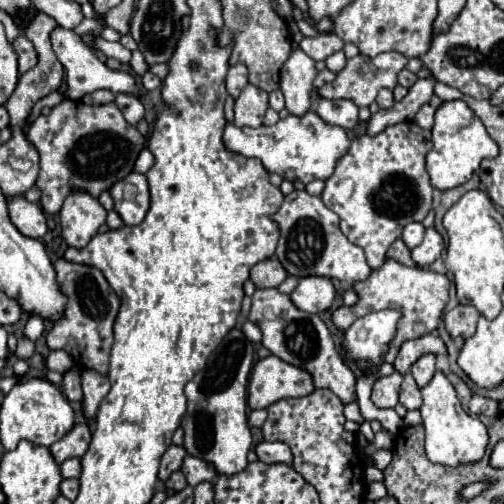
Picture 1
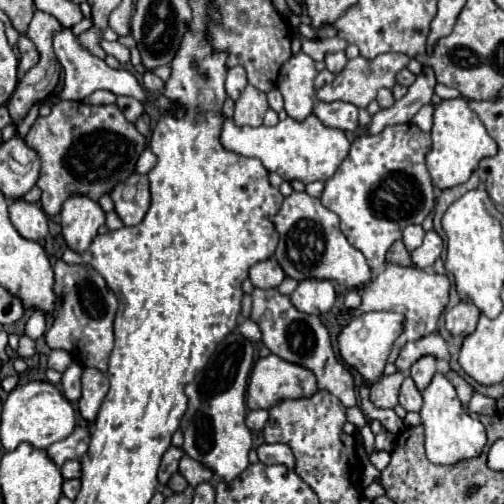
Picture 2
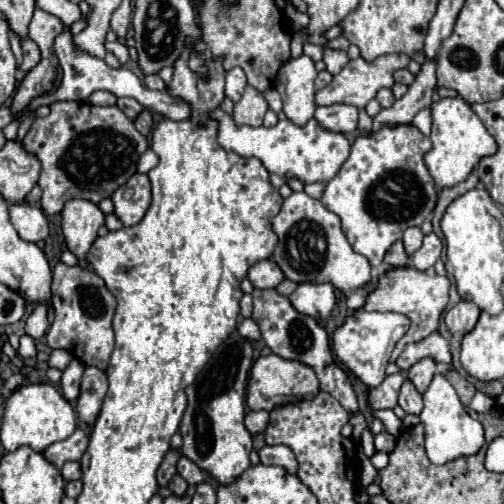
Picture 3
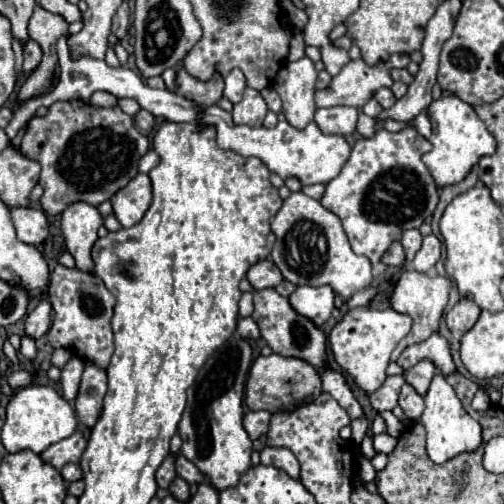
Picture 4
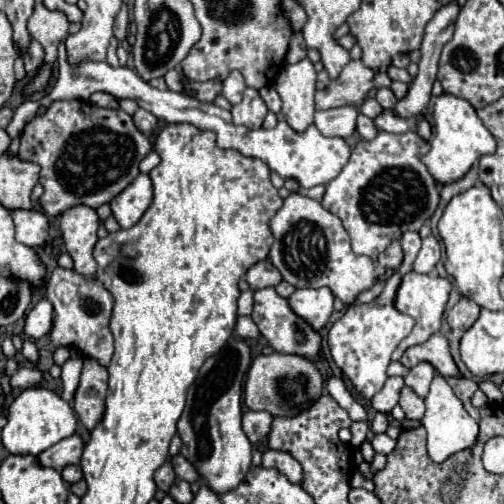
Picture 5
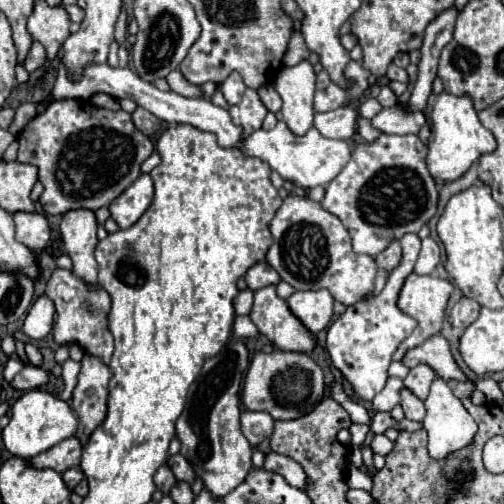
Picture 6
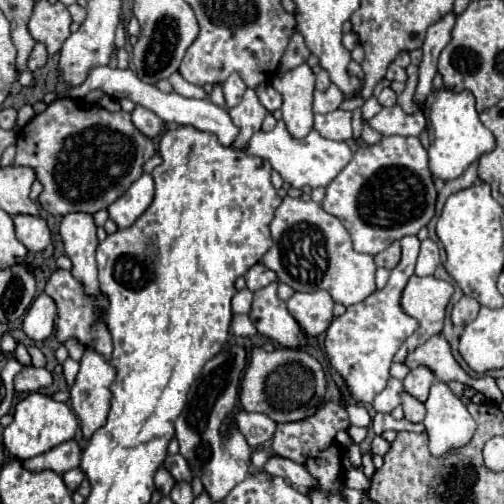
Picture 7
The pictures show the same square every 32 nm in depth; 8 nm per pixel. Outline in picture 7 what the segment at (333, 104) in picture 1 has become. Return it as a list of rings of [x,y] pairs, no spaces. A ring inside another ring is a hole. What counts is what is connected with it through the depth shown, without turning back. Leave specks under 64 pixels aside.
[[[334,110],[328,114],[316,114],[314,128],[330,140],[350,140],[352,138],[352,112]]]

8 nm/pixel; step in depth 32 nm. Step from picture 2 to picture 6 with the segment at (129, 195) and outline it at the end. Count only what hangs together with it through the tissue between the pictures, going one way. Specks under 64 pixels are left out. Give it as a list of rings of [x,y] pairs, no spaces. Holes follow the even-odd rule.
[[[140,174],[140,178],[110,204],[112,218],[118,222],[120,228],[130,228],[146,212],[152,196],[154,188],[150,174]]]

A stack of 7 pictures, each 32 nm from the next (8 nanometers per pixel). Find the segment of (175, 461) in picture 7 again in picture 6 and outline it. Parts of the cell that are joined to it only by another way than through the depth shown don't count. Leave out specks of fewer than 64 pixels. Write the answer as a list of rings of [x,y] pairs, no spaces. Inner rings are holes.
[[[182,454],[168,456],[168,466],[172,468],[172,472],[174,472],[174,476],[176,476],[178,480],[184,480],[184,482],[190,482],[190,484],[194,482],[196,474],[194,474],[194,470],[192,470],[190,462],[188,462]]]

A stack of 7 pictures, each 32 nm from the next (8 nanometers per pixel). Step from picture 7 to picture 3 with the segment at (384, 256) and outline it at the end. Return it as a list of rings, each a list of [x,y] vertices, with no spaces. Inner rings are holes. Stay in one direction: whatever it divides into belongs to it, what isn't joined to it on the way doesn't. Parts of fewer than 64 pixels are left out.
[[[398,240],[398,242],[394,242],[392,246],[390,246],[390,250],[386,252],[386,258],[384,258],[384,262],[386,264],[390,264],[390,266],[408,266],[408,254],[406,254],[406,250],[404,250],[404,244],[402,244],[402,240]]]

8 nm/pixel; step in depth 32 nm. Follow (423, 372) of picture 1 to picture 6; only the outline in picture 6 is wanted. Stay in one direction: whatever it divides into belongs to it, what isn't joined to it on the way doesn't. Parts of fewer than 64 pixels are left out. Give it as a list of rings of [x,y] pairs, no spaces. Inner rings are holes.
[[[418,364],[404,378],[404,386],[408,390],[412,390],[420,400],[424,400],[428,396],[428,390],[430,390],[430,384],[434,378],[436,378],[436,372],[428,364]]]

